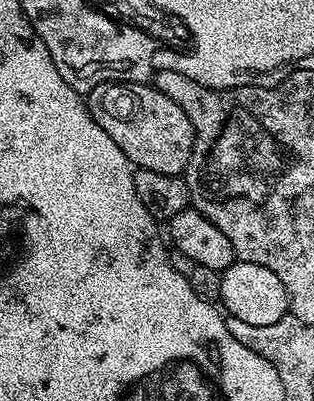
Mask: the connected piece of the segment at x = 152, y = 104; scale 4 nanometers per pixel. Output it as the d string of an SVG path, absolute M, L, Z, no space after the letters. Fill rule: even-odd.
M129 83L129 93L135 101L133 109L127 117L111 117L101 115L97 125L113 137L117 149L125 153L125 157L136 168L153 169L153 173L169 173L183 175L187 170L187 162L191 156L191 147L195 144L195 131L191 127L189 117L165 93L161 93L153 85L147 83Z

